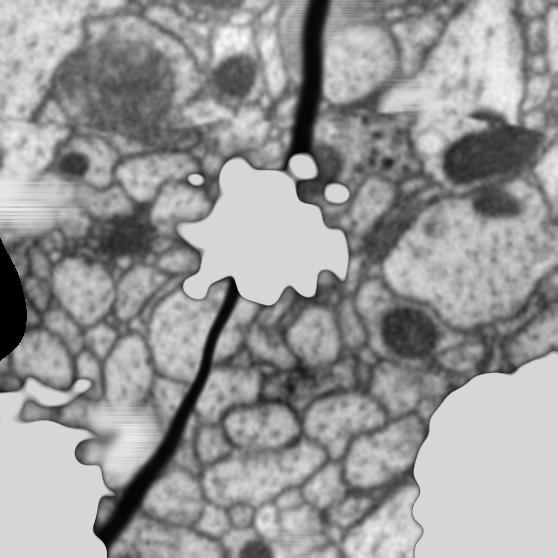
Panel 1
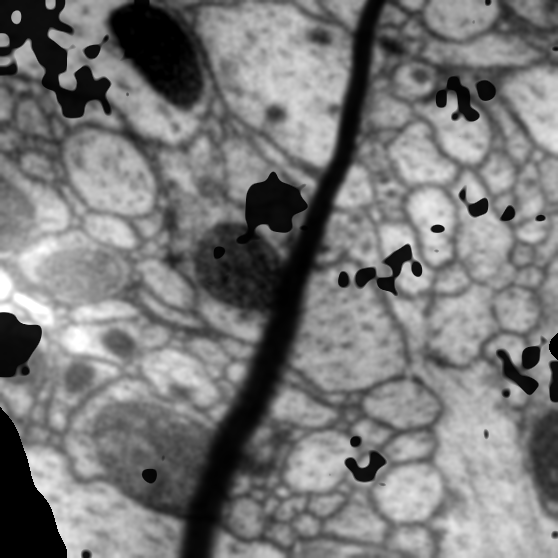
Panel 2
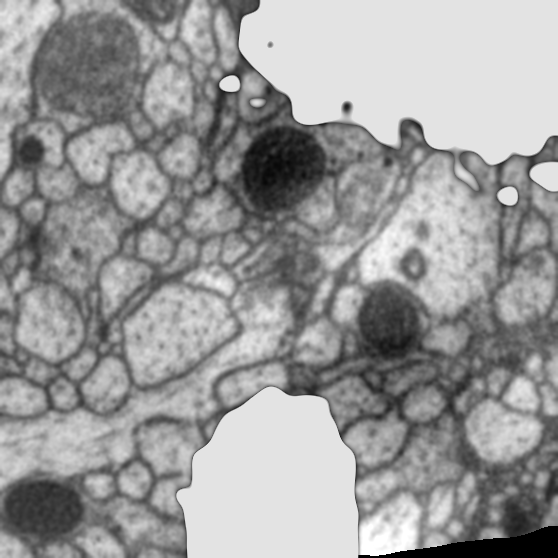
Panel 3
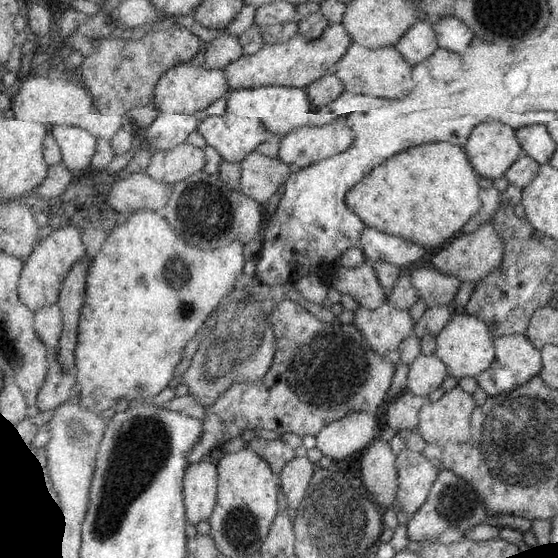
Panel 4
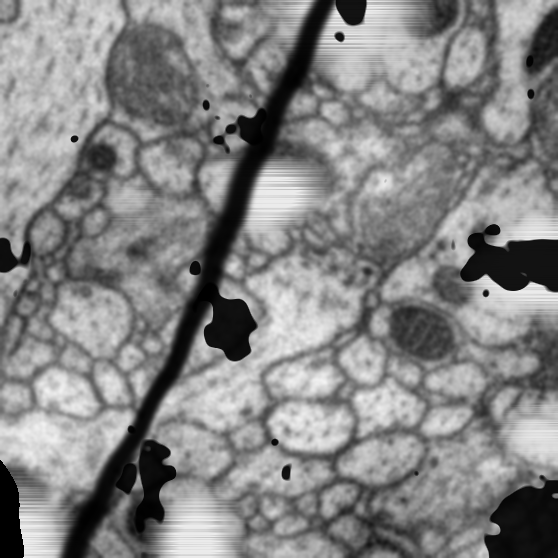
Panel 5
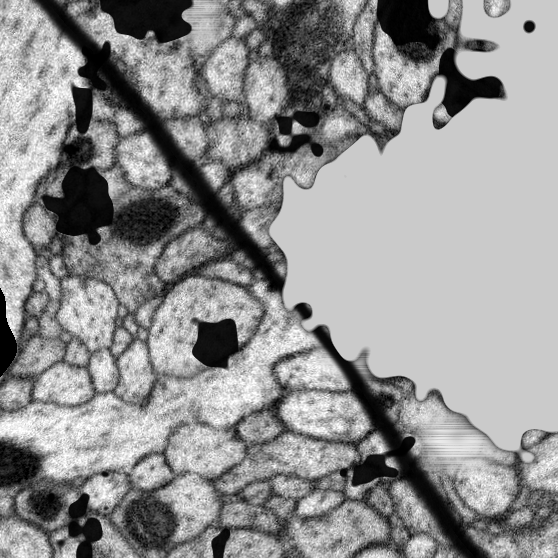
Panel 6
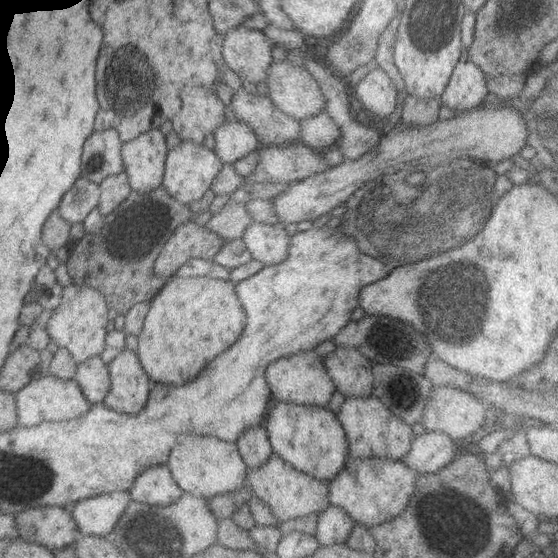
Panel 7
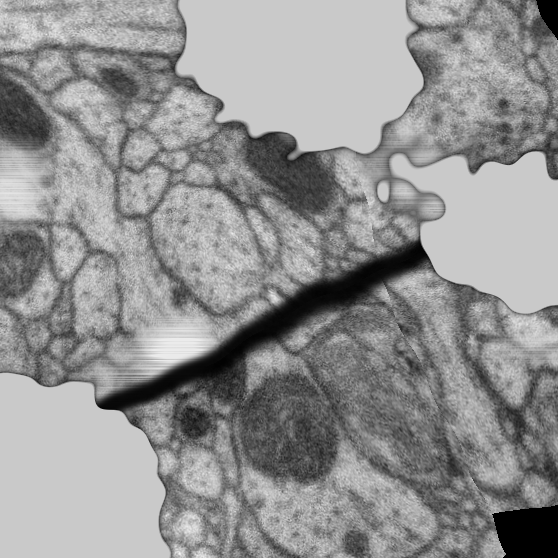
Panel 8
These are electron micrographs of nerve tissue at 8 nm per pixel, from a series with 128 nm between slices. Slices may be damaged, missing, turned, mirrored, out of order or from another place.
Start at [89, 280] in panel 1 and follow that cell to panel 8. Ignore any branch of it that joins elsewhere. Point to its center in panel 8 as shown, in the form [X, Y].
[189, 117]

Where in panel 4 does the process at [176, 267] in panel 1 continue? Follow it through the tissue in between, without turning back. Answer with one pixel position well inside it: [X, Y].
[433, 287]

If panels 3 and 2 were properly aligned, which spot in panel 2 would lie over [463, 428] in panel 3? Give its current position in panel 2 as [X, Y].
[452, 41]

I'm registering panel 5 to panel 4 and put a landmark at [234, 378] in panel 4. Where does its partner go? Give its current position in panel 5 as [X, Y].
[399, 183]

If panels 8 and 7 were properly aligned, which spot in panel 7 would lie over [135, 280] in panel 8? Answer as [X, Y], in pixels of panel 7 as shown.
[203, 416]

